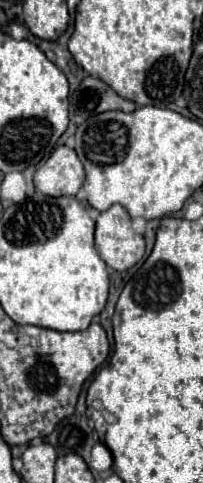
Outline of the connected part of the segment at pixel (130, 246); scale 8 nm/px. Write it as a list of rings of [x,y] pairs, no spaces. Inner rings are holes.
[[[112,205],[96,219],[96,251],[114,271],[126,271],[144,257],[144,237],[132,229],[122,205]]]

